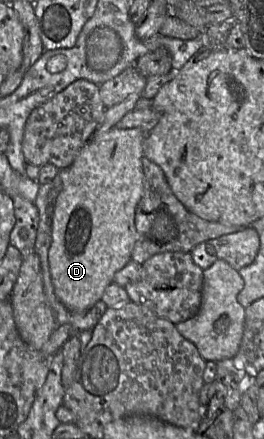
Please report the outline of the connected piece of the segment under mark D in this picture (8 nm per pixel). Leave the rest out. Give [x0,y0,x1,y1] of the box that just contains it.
[48,126,146,313]

